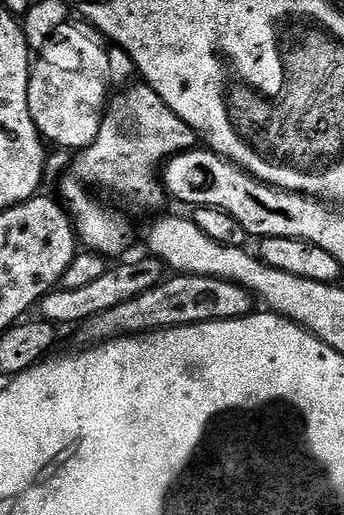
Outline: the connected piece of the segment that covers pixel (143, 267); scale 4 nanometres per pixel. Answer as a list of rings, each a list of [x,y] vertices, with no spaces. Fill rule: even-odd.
[[[148,259],[149,261],[139,261],[136,265],[119,265],[108,268],[97,283],[89,283],[89,287],[77,287],[76,289],[60,288],[58,291],[52,291],[39,302],[37,313],[40,313],[44,322],[52,326],[59,325],[79,325],[89,323],[97,315],[117,307],[139,295],[145,295],[150,289],[162,285],[165,280],[165,266],[162,261]]]

